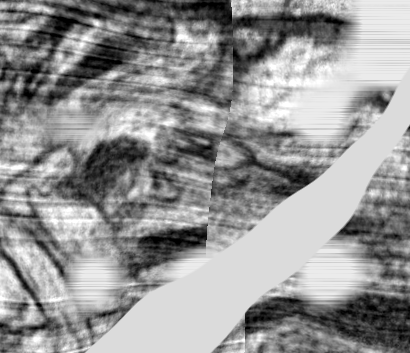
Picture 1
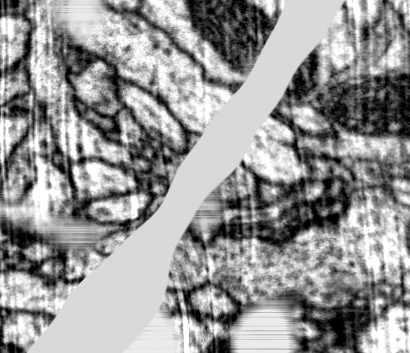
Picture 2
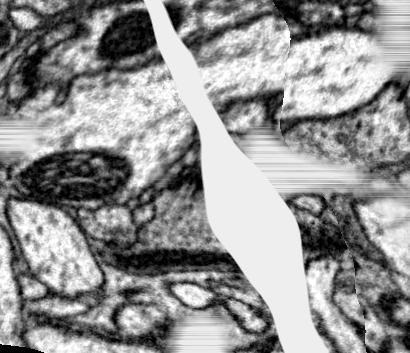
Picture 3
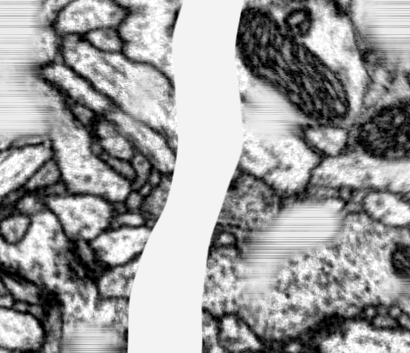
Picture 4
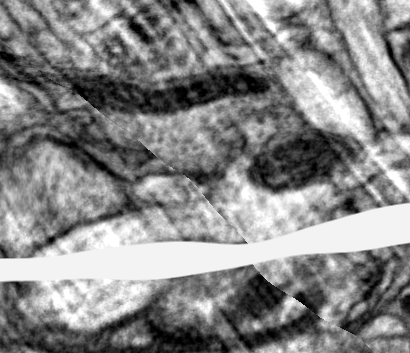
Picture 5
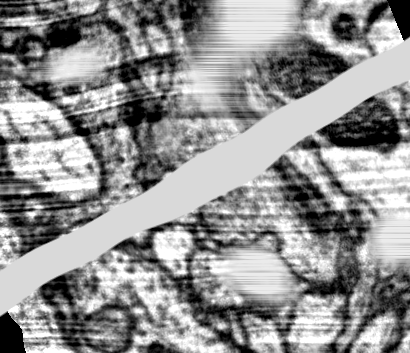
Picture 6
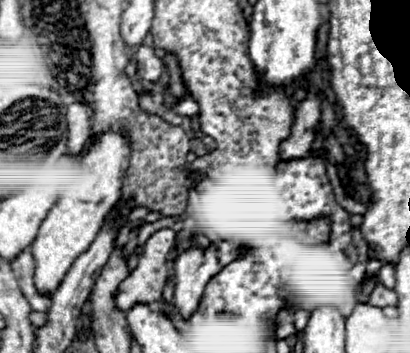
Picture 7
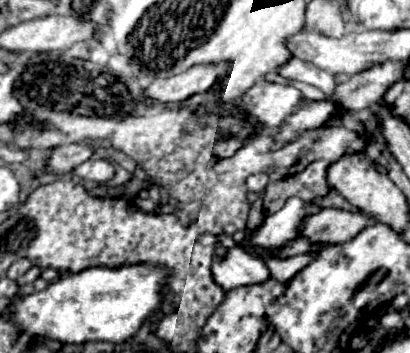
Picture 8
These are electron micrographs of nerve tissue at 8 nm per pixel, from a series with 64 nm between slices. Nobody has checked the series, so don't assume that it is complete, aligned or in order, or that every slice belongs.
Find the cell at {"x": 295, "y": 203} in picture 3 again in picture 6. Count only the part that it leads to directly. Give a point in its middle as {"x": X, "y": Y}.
{"x": 160, "y": 43}

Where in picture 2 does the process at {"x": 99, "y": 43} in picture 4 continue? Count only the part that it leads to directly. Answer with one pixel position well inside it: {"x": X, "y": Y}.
{"x": 128, "y": 0}

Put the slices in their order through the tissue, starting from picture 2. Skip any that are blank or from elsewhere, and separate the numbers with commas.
2, 4, 7, 8, 6, 1, 5, 3

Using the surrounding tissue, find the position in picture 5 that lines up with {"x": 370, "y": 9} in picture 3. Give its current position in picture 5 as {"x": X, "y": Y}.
{"x": 80, "y": 351}

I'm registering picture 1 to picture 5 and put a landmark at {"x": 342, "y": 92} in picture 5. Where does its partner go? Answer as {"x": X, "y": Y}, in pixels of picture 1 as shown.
{"x": 73, "y": 252}

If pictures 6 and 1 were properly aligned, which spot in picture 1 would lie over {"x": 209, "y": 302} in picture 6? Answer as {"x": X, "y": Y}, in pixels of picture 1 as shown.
{"x": 122, "y": 115}

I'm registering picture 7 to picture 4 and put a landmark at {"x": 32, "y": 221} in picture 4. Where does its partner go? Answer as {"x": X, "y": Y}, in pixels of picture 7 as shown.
{"x": 213, "y": 303}

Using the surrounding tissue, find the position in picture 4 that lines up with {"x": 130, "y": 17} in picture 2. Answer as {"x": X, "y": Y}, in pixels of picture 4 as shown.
{"x": 126, "y": 55}

